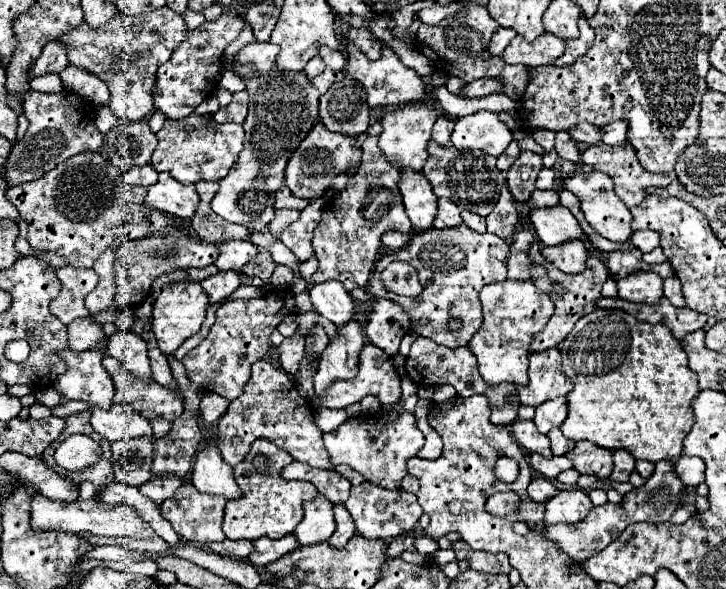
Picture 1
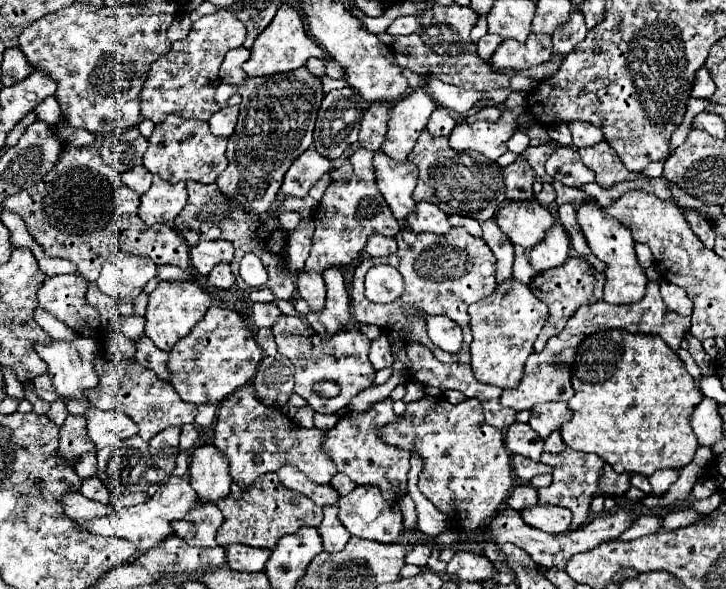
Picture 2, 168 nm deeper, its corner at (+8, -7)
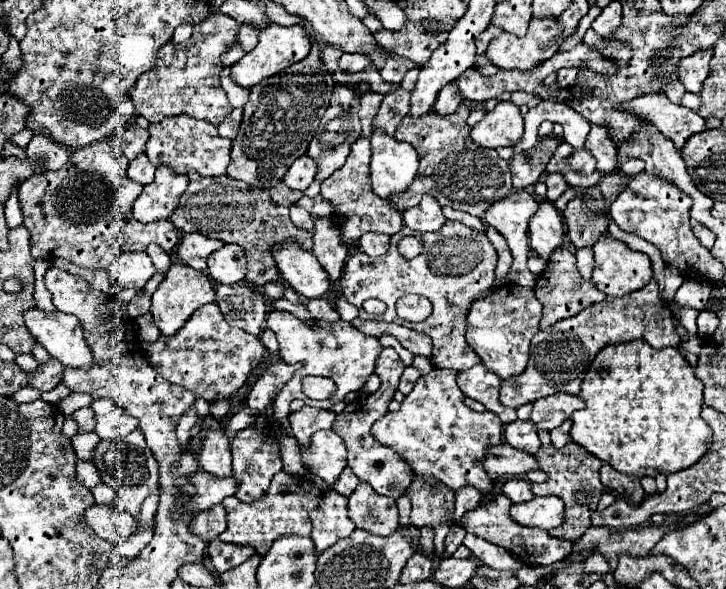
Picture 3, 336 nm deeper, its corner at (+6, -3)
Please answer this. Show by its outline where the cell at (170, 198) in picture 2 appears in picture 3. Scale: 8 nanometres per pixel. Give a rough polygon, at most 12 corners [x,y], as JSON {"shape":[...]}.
{"shape":[[159,167],[133,203],[141,223],[169,219],[187,175]]}

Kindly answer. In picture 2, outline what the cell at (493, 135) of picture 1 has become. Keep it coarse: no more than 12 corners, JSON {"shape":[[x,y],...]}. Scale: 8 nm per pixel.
{"shape":[[512,91],[497,123],[459,123],[449,145],[491,161],[507,151],[526,110],[527,94]]}

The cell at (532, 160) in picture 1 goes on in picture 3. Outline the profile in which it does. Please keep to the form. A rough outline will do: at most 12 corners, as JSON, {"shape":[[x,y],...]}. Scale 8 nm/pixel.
{"shape":[[561,141],[539,143],[511,161],[513,187],[535,185]]}

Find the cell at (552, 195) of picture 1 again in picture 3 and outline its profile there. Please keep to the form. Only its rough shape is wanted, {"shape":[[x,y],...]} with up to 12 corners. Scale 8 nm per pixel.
{"shape":[[549,173],[547,201],[557,201],[567,183],[561,175]]}

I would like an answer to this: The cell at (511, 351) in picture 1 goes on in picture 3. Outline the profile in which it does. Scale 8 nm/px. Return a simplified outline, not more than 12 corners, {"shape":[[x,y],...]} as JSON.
{"shape":[[497,287],[467,313],[467,343],[501,379],[527,367],[543,305]]}

